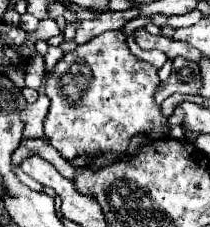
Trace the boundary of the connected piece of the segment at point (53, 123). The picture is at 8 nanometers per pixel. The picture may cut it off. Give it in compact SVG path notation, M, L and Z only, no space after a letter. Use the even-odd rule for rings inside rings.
M109 31L101 37L93 37L89 43L79 45L75 51L65 53L57 65L53 67L53 73L47 73L45 81L45 95L51 99L49 113L45 117L45 137L49 143L61 153L63 159L75 159L83 153L125 153L127 145L133 135L137 133L151 133L151 139L163 137L161 129L167 123L167 117L161 113L161 109L155 105L153 95L159 85L157 67L151 63L145 63L137 59L127 43L123 31Z

